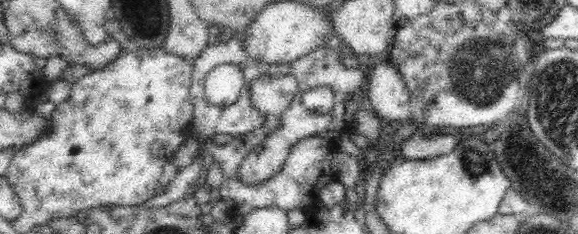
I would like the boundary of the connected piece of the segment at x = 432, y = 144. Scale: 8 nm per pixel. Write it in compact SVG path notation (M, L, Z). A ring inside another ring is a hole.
M413 134L400 145L401 154L407 160L425 160L443 156L457 148L459 136L452 134Z

